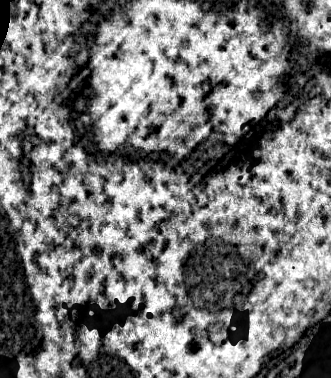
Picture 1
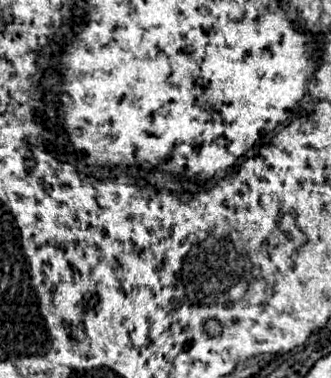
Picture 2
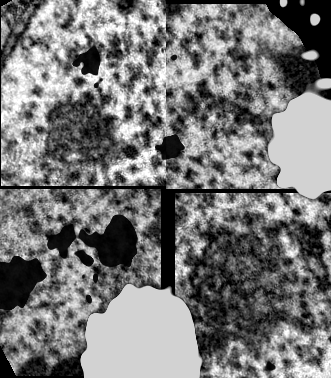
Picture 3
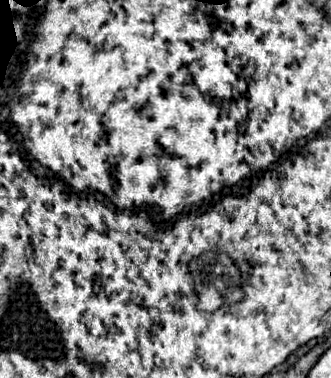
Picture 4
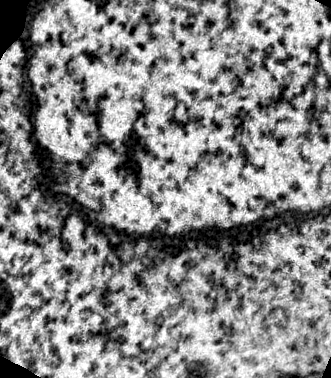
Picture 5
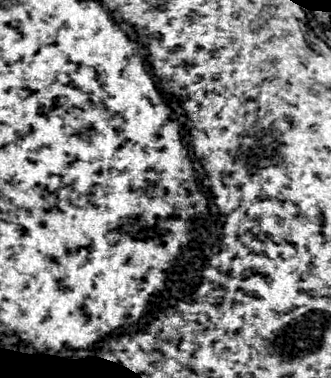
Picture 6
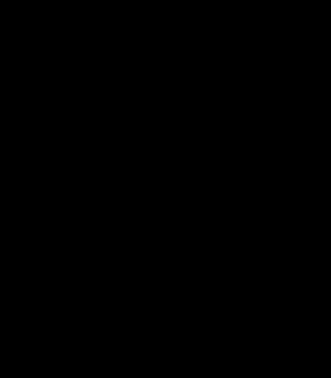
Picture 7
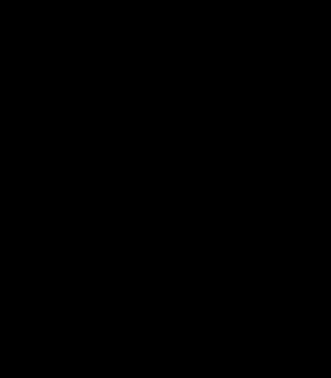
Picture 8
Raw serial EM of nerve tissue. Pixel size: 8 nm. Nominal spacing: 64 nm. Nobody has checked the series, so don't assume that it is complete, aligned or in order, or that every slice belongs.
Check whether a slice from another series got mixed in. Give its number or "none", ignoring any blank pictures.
none

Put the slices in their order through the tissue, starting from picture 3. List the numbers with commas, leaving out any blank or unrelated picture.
3, 1, 2, 4, 6, 5

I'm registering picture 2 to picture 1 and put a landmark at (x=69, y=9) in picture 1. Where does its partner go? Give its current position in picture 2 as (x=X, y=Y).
(x=66, y=11)

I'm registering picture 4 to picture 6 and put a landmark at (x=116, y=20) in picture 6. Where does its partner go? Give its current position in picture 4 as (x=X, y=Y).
(x=327, y=131)

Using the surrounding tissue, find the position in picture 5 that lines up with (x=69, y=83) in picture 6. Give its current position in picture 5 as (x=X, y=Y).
(x=294, y=125)

